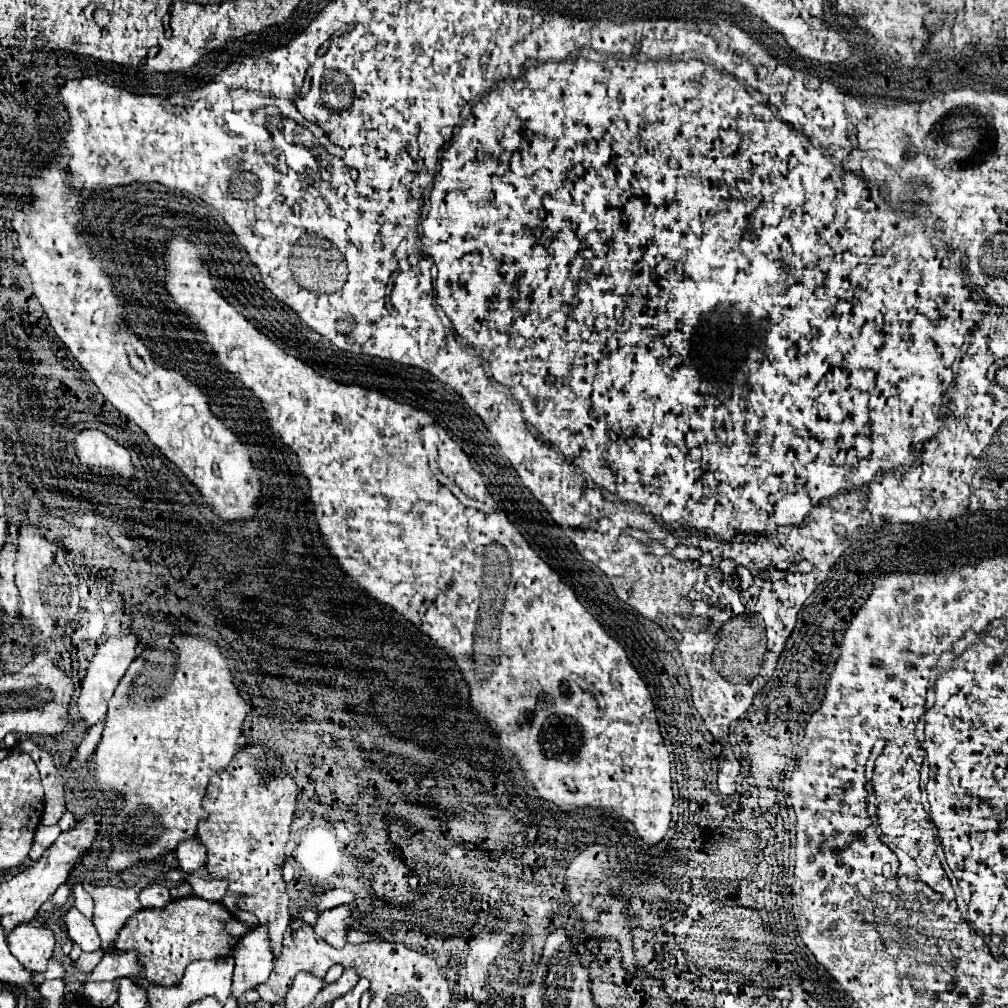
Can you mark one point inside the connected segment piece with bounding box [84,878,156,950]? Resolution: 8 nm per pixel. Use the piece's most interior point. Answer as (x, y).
(114, 906)

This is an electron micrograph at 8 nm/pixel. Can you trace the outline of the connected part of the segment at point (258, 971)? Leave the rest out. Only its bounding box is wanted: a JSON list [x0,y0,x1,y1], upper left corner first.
[232,926,272,1000]

